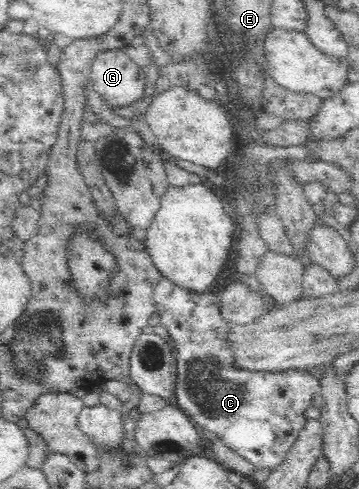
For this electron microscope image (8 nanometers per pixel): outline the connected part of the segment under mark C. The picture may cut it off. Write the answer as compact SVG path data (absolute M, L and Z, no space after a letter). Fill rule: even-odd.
M162 277L154 284L151 297L155 312L160 316L160 325L168 330L177 360L173 403L182 409L200 430L214 433L220 449L230 448L254 464L255 468L268 468L272 471L286 458L308 419L304 413L311 406L313 394L320 390L319 378L323 375L323 365L311 370L288 369L280 372L238 370L233 366L234 357L225 340L227 330L233 323L222 318L218 295L212 291L198 294L180 288L170 279Z

